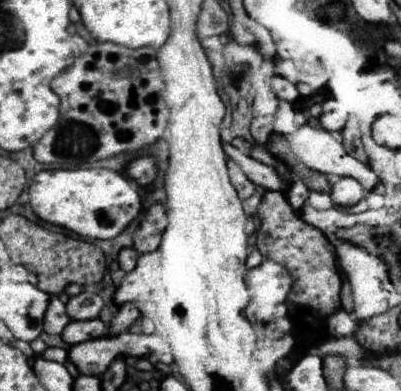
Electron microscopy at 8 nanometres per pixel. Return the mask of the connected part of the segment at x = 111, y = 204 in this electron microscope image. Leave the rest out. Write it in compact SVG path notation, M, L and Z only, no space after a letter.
M112 169L40 171L30 183L34 213L88 239L114 239L140 213L142 197L126 175Z

